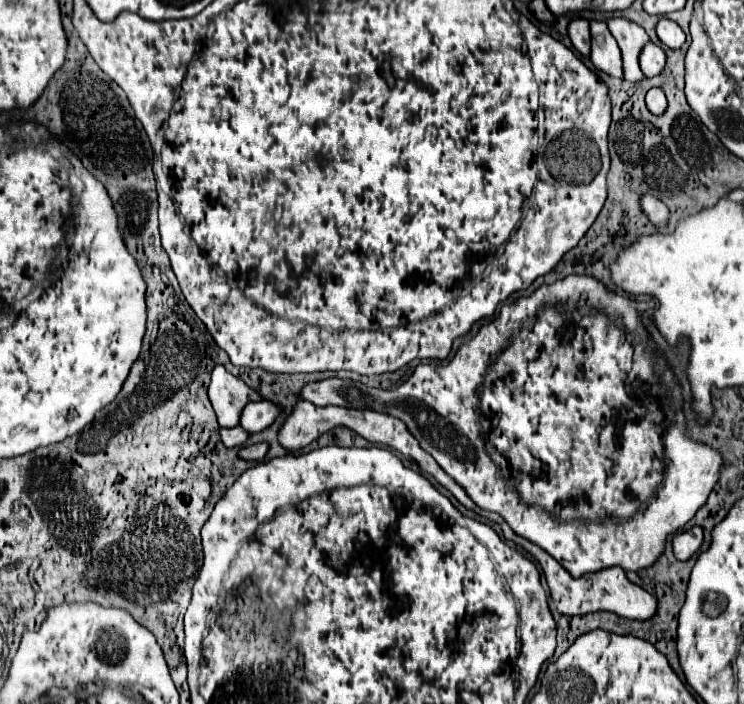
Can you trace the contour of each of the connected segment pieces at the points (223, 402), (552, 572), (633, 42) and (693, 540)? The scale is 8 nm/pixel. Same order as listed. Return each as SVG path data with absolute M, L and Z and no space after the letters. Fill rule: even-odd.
M216 365L212 371L208 395L220 427L238 425L242 409L250 401L260 399L260 395L254 389L250 389L242 379L236 379L234 375L230 375L222 365Z
M480 511L480 515L484 515L486 519L498 523L504 531L504 537L514 541L516 545L524 547L528 553L532 553L542 569L544 569L544 577L546 577L546 583L550 587L550 593L554 597L554 603L556 603L556 609L562 613L562 615L586 615L586 613L594 613L594 611L610 611L610 613L616 613L620 617L626 617L626 619L638 619L638 621L646 621L650 619L650 615L654 615L654 607L656 607L656 599L654 595L650 595L648 591L644 591L642 587L634 585L628 581L626 573L622 567L608 567L608 569L602 569L598 573L586 573L578 579L574 579L572 575L568 575L568 571L558 563L554 561L554 557L550 557L544 549L536 547L534 543L530 543L528 539L516 535L508 523L498 515L498 513L488 513L488 511Z
M612 17L606 21L610 33L614 35L620 51L622 51L622 69L624 69L624 79L628 81L638 81L642 79L642 71L638 67L638 55L640 49L646 45L646 41L650 41L650 37L646 35L646 31L624 17Z
M692 527L690 531L682 531L682 533L674 535L674 539L672 539L672 551L678 561L690 559L698 551L700 545L702 545L702 529L700 527Z

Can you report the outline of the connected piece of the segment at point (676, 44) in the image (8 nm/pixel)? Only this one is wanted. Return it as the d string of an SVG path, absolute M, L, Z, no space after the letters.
M660 19L658 25L656 25L656 35L658 39L668 45L670 49L680 49L684 45L684 33L682 29L678 27L678 23L670 21L670 19Z

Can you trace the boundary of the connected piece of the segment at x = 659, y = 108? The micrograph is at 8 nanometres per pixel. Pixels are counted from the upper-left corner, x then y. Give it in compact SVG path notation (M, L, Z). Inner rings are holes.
M652 87L646 93L646 105L648 105L648 109L654 115L660 115L666 109L666 95L664 95L664 91L660 87Z

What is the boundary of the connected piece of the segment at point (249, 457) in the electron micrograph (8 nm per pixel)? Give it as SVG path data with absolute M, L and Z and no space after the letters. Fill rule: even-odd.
M258 443L258 445L250 445L250 447L242 447L238 457L244 461L260 461L268 451L266 443Z

